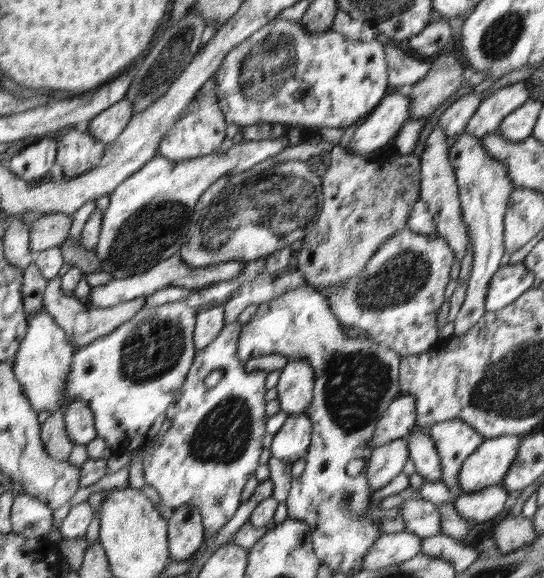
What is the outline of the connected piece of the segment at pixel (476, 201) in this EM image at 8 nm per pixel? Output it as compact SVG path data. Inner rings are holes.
M463 133L453 141L453 145L448 151L458 183L462 220L466 225L470 244L474 251L472 275L466 281L468 285L466 296L456 319L452 321L453 337L463 337L485 313L484 303L489 282L501 267L500 261L505 251L504 215L509 207L510 195L515 189L511 178L508 177L507 166L491 157L482 145L481 139Z

